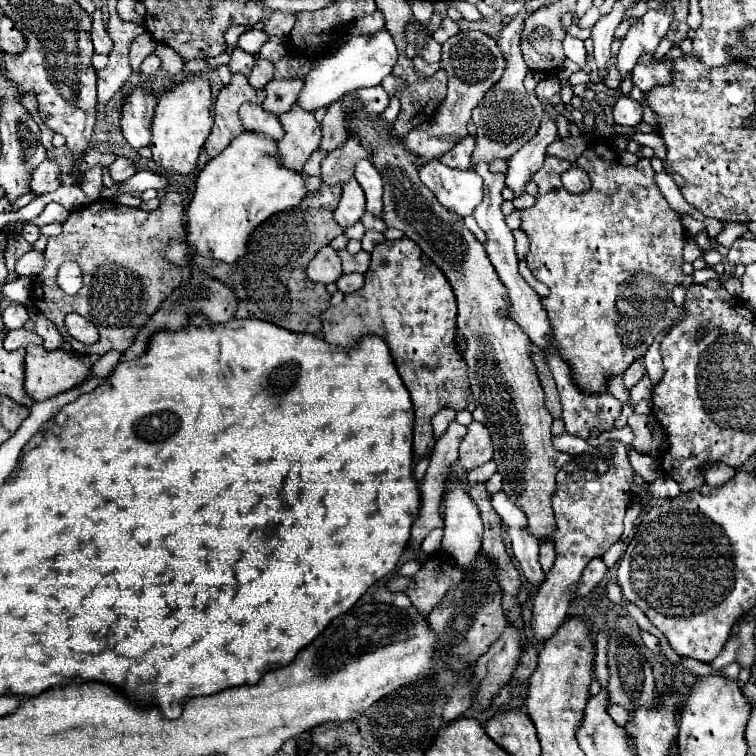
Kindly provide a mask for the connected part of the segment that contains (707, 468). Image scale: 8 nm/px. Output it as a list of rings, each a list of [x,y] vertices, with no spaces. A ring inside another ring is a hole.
[[[708,463],[708,465],[704,465],[704,469],[702,469],[702,475],[704,475],[704,479],[706,479],[708,485],[722,485],[722,483],[726,483],[734,473],[736,473],[736,469],[728,467],[728,465],[724,465],[724,463]]]

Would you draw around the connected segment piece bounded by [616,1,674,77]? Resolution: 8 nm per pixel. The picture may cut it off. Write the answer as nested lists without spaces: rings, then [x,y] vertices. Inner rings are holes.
[[[662,1],[660,9],[650,9],[638,23],[628,29],[616,61],[616,67],[620,69],[622,77],[634,69],[642,55],[654,55],[658,43],[670,29],[672,19],[674,7],[668,1]]]

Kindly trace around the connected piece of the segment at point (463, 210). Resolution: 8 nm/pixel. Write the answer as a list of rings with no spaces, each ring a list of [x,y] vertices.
[[[440,159],[424,163],[420,179],[444,207],[460,217],[470,215],[484,197],[484,181],[474,169],[452,169],[440,163]]]

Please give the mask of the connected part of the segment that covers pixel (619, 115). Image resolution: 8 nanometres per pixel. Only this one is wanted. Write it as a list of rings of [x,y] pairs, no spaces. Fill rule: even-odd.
[[[620,97],[612,107],[616,125],[638,125],[642,121],[642,105],[632,97]]]

